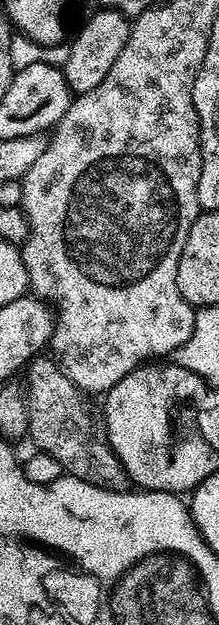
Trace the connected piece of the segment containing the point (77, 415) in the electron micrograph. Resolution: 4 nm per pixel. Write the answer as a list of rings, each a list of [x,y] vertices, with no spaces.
[[[35,356],[24,372],[30,408],[28,436],[29,439],[34,439],[33,447],[44,454],[52,454],[52,458],[60,462],[65,475],[75,476],[113,492],[127,491],[132,481],[108,442],[105,415],[99,409],[98,412],[94,409],[94,404],[90,401],[93,399],[76,387],[69,375],[47,356]]]

